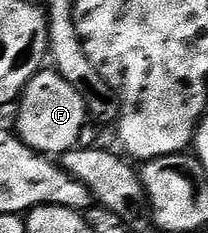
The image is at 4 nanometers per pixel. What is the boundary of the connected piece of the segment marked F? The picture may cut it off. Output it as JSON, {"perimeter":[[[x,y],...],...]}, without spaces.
{"perimeter":[[[42,71],[34,75],[25,84],[25,92],[21,94],[16,109],[17,136],[27,147],[42,155],[60,155],[78,148],[80,141],[77,140],[85,129],[85,121],[90,120],[79,91],[75,91],[75,87],[71,87],[71,83],[67,83],[67,79],[60,77],[56,71]]]}

